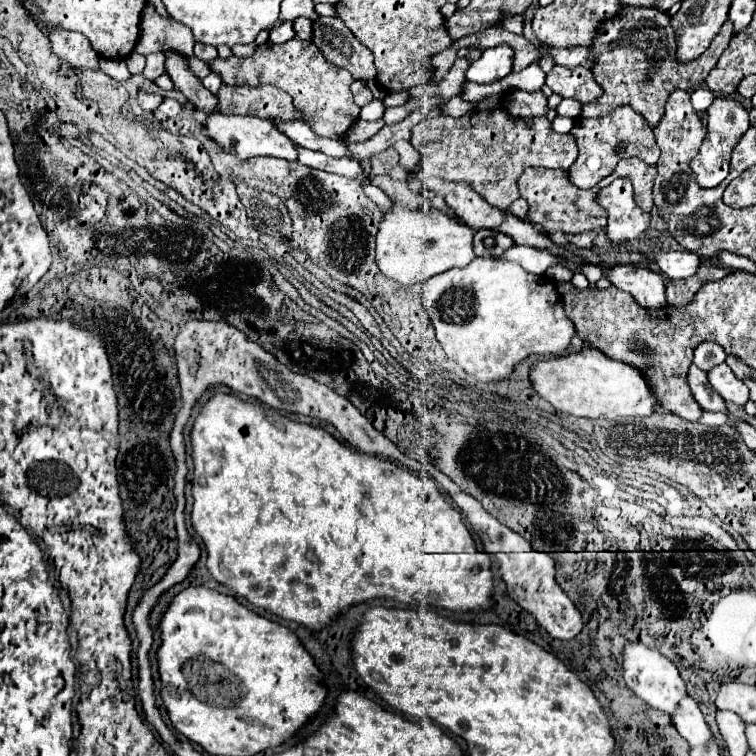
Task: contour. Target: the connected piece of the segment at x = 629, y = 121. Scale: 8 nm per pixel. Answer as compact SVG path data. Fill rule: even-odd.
M620 106L604 118L580 118L570 132L574 134L578 144L578 158L568 168L568 176L570 182L578 188L592 188L594 184L598 184L598 180L614 170L616 160L622 156L636 156L646 164L656 164L660 156L660 148L656 144L650 124L646 124L644 116L634 112L630 106ZM620 146L622 150L618 150ZM652 150L656 150L656 160L652 160Z

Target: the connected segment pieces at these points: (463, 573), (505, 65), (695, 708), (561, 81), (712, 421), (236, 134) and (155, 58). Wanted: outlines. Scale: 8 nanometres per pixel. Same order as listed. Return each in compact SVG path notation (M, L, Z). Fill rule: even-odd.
M216 392L194 418L192 434L192 462L194 462L194 478L192 478L192 528L202 538L206 546L206 568L208 572L224 586L234 590L238 596L246 598L254 606L274 612L280 618L300 622L308 628L322 628L328 624L338 612L356 602L371 602L377 599L394 598L405 604L412 603L416 592L423 595L423 601L429 606L447 610L486 610L490 608L492 594L492 570L490 556L486 552L474 552L474 540L468 528L462 522L462 516L456 508L452 508L437 487L442 488L436 480L430 479L432 463L423 465L420 474L410 471L406 466L382 456L366 454L354 450L347 443L339 441L323 427L300 424L274 408L266 408L258 402L248 402L236 394ZM440 552L472 552L472 554L440 554Z
M494 46L484 50L482 56L470 64L470 72L466 72L466 76L470 82L492 84L512 72L512 62L514 50L510 46Z
M694 698L682 700L678 712L672 716L676 730L688 740L692 748L706 746L712 740L712 730L704 720L704 714Z
M556 64L546 74L546 84L552 88L552 92L556 92L564 98L574 98L582 104L594 102L596 98L602 96L602 88L594 80L592 70L584 68L584 66L566 68L566 66Z
M704 412L700 418L700 424L708 424L708 426L724 426L726 422L728 422L728 416L720 412Z
M214 110L206 118L206 130L212 140L216 140L224 150L232 152L234 156L246 160L254 156L274 156L274 158L284 158L290 162L296 162L296 148L294 142L288 136L282 136L270 120L254 118L254 116L234 116L234 114L222 114Z
M146 54L146 68L144 76L148 80L156 80L164 70L164 54Z

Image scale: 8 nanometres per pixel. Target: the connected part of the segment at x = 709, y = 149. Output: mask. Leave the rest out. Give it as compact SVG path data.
M716 96L714 98L712 106L708 108L708 136L702 142L698 154L690 160L690 168L692 168L694 176L696 176L696 182L702 188L714 188L728 176L730 154L732 154L734 146L738 144L738 140L746 134L748 128L750 128L748 112L738 100L724 98L724 96Z

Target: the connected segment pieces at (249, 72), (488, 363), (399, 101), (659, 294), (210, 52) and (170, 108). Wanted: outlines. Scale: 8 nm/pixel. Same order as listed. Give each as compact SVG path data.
M292 38L284 44L266 42L258 46L250 58L216 58L214 62L210 62L210 68L212 72L218 72L222 76L224 84L230 86L272 84L276 88L282 88L292 96L294 108L304 116L304 120L310 122L312 132L320 138L344 140L346 132L352 128L352 124L356 124L360 116L360 108L354 104L354 96L350 92L350 84L354 82L352 74L326 62L322 52L310 40Z
M474 258L464 268L452 268L426 280L422 290L428 316L436 328L436 338L446 356L480 382L498 382L508 378L516 364L530 354L562 356L570 348L570 340L576 334L572 320L564 314L564 302L556 290L556 284L546 276L526 272L514 262Z
M392 92L392 94L388 94L384 98L384 106L386 108L390 108L390 106L402 106L402 104L408 102L408 98L410 98L408 92Z
M616 266L608 270L608 280L634 296L634 300L648 310L666 306L664 298L664 280L658 272L650 268L634 268L634 266Z
M196 44L194 46L194 56L200 60L214 60L218 56L214 46L206 46L206 44Z
M164 99L158 110L165 116L178 115L182 109L182 106L174 99Z

